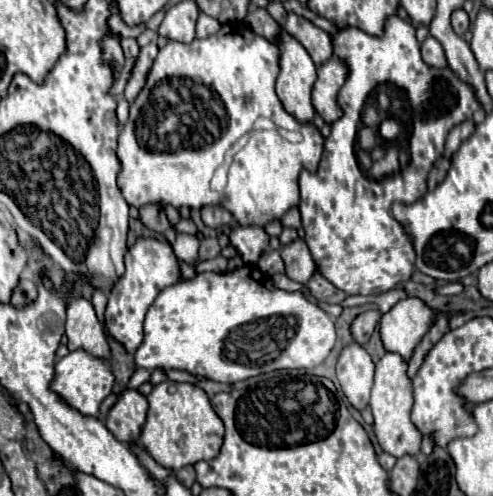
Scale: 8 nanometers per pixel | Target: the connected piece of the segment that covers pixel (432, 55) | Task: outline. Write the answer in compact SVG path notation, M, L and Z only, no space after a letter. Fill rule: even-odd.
M432 35L426 37L426 41L420 45L420 49L422 49L422 59L426 61L426 65L436 67L436 69L448 67L446 57L444 57L444 51L442 51L442 45Z

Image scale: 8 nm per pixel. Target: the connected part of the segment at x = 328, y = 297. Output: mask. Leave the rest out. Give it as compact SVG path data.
M316 273L310 283L308 283L312 295L318 299L318 301L324 301L324 303L342 303L348 295L344 291L338 291L328 279L324 279L320 273Z

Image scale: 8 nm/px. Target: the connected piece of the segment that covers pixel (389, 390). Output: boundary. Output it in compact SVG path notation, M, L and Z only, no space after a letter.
M384 353L380 363L376 365L376 377L374 377L372 399L370 399L376 439L378 439L380 447L394 457L418 455L420 443L422 443L422 433L410 421L410 407L414 405L414 397L412 397L412 387L410 387L412 381L406 375L406 367L408 365L402 363L402 359L398 359L398 355Z

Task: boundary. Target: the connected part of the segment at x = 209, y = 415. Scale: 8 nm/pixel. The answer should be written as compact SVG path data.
M164 381L156 385L146 399L150 407L140 443L158 465L170 471L178 471L186 465L196 465L198 461L210 461L220 453L224 441L224 423L200 387L192 383Z

